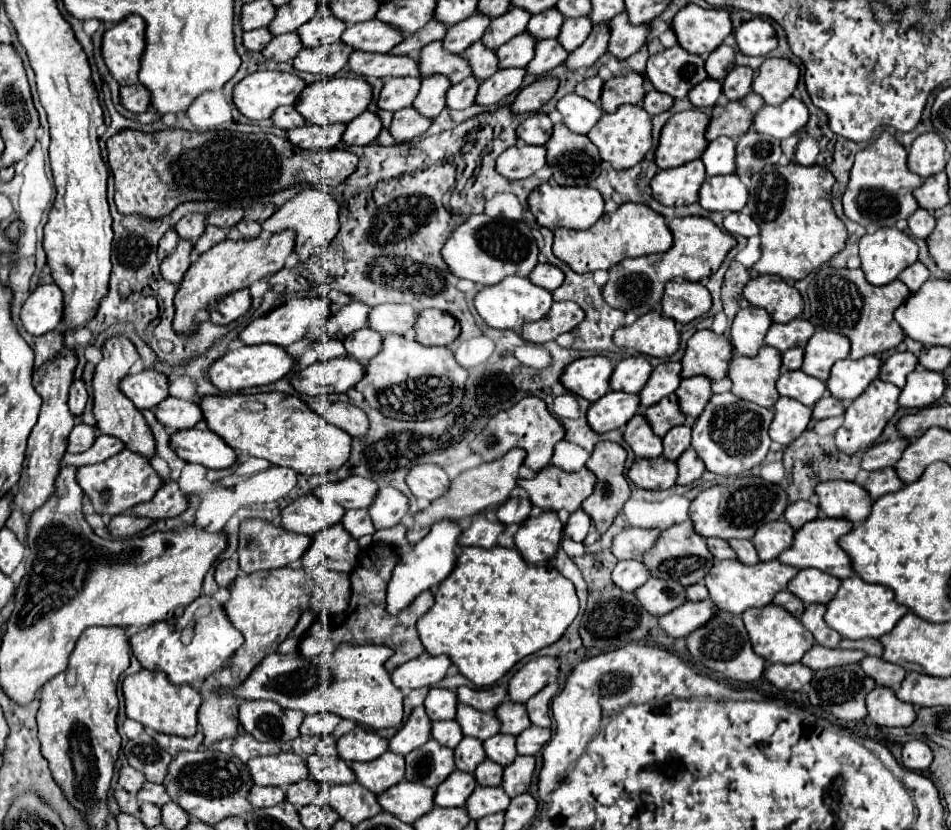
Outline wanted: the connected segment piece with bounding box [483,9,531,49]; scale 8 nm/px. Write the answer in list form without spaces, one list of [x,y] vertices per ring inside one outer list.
[[[509,9],[503,17],[497,17],[491,21],[491,25],[487,27],[487,31],[483,35],[483,43],[489,49],[501,47],[505,41],[523,33],[527,29],[529,19],[531,19],[531,15],[523,13],[523,9]]]

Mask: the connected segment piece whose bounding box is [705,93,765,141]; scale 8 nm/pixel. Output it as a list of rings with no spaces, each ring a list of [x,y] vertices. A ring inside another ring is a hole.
[[[749,93],[747,97],[743,97],[741,101],[731,101],[725,107],[715,107],[711,113],[711,121],[707,127],[707,141],[713,141],[721,135],[727,135],[731,139],[741,137],[743,133],[749,131],[749,127],[753,125],[753,117],[755,113],[763,107],[763,97],[759,97],[757,93]]]

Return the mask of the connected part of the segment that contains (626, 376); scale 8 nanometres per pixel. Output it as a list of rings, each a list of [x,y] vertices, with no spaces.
[[[627,357],[621,359],[611,375],[611,389],[613,391],[627,391],[627,393],[639,393],[643,385],[647,383],[653,367],[645,357]]]

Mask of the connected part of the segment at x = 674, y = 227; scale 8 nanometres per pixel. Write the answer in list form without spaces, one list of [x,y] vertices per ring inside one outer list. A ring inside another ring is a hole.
[[[679,217],[669,221],[669,229],[673,233],[673,245],[669,251],[657,255],[643,255],[637,259],[629,257],[609,269],[609,281],[603,287],[603,299],[609,305],[623,311],[633,309],[639,315],[645,315],[659,305],[667,281],[699,281],[703,277],[711,277],[721,267],[725,255],[737,245],[737,239],[731,233],[715,227],[713,221],[705,217]]]

